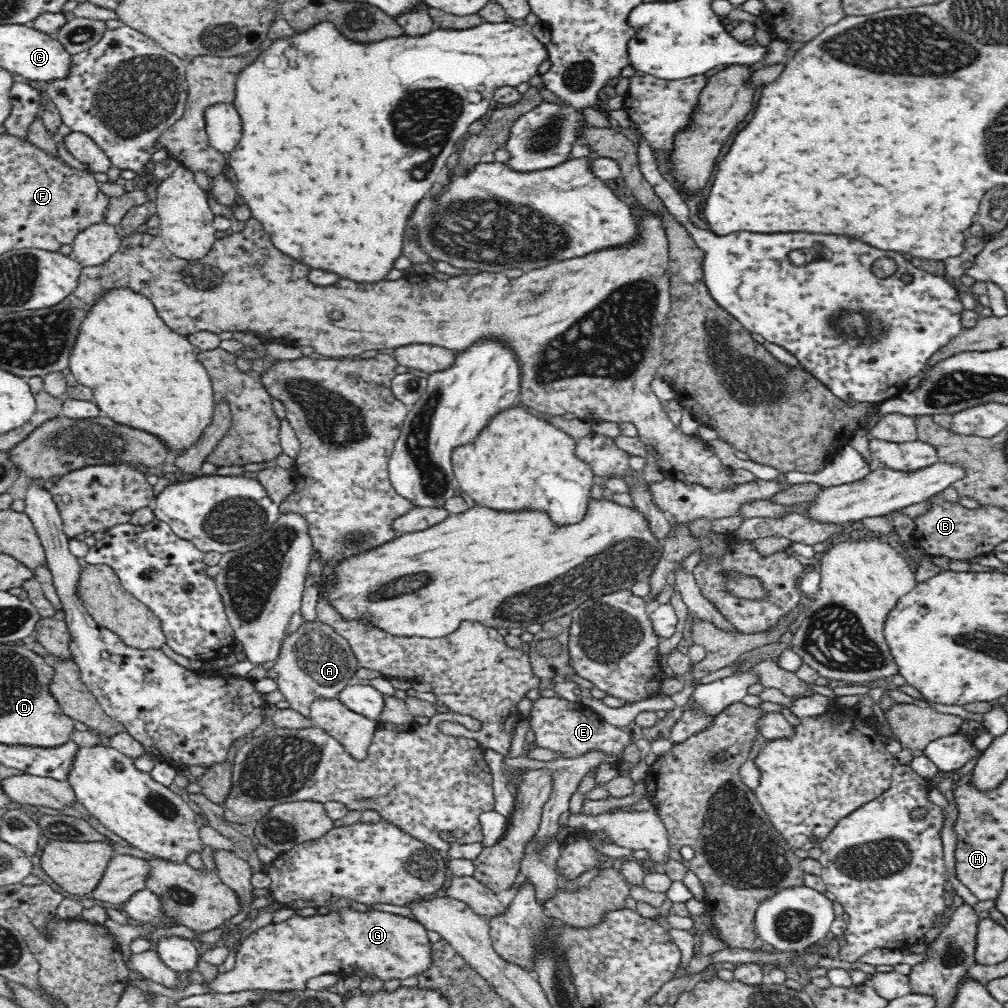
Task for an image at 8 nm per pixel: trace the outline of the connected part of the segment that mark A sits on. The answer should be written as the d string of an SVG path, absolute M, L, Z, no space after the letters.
M318 618L312 621L304 619L296 630L285 635L274 661L270 668L253 668L244 677L252 682L272 679L284 695L284 705L307 718L310 718L310 704L314 698L338 697L354 681L356 671L361 667L348 640Z

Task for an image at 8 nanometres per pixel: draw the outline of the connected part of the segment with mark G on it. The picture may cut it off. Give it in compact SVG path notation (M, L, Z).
M342 903L337 905L336 908L326 909L318 911L312 916L292 915L286 920L282 920L278 923L270 923L252 930L249 932L239 943L239 947L236 951L236 966L232 970L224 974L218 974L211 988L222 994L228 994L231 992L242 992L243 990L271 990L271 991L293 991L302 992L306 990L306 984L316 978L316 976L322 976L322 974L335 974L339 978L346 978L346 976L361 976L362 980L365 978L378 978L382 982L390 982L390 980L406 980L412 978L412 976L420 976L422 972L428 971L433 965L434 960L432 956L432 942L430 942L429 936L427 935L426 927L418 922L416 919L409 918L400 914L393 914L388 912L382 912L374 909L368 909L367 911L356 910L352 905Z

